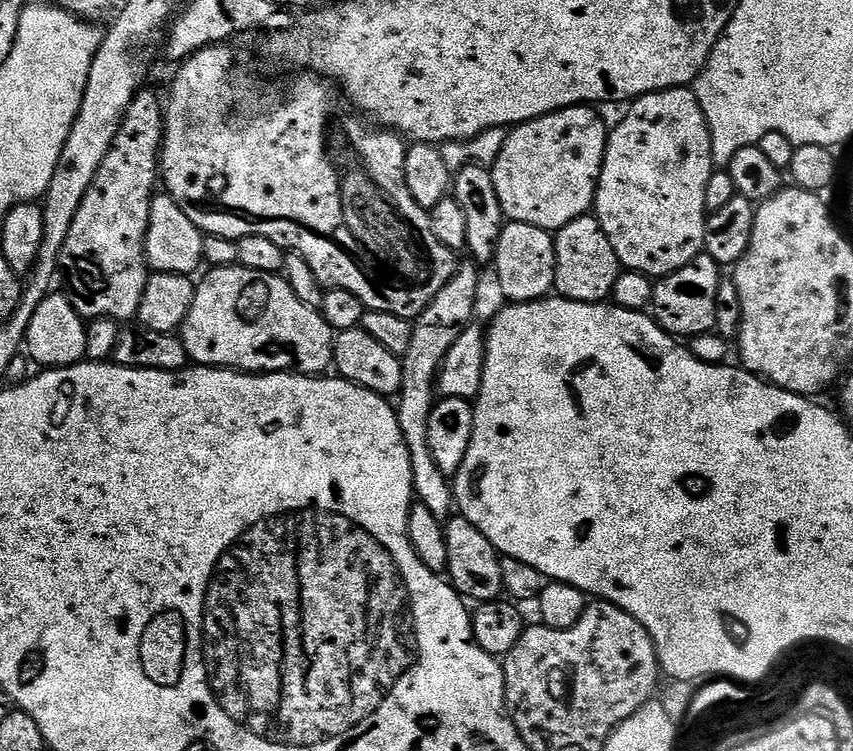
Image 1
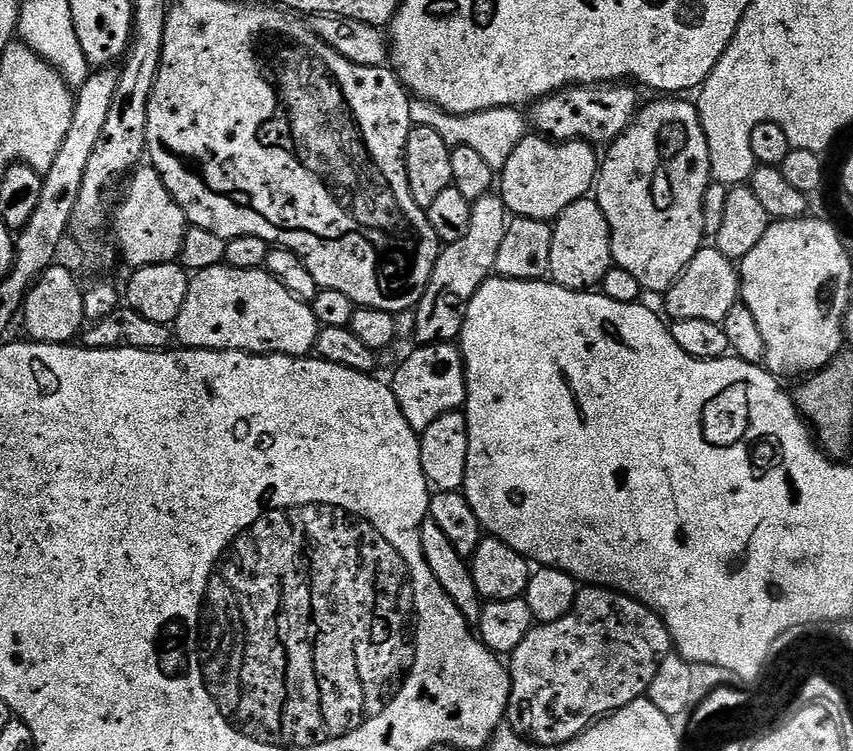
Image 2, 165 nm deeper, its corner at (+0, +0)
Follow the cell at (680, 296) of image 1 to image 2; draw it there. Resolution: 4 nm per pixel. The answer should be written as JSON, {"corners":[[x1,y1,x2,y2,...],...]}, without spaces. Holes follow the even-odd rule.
{"corners":[[702,246,694,254,688,268,668,289,663,300,663,311,668,311,673,321,696,318,702,322,723,324,726,314,730,314,730,310,740,300,740,274,737,265,714,246]]}

